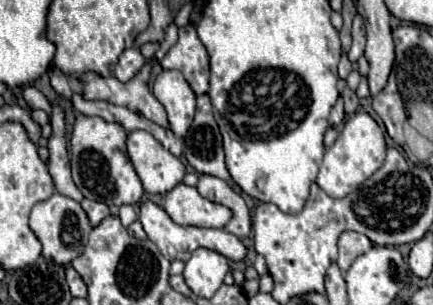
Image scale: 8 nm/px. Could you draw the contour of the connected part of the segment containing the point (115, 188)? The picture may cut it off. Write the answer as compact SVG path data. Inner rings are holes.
M77 116L71 134L71 172L73 182L81 194L89 200L103 202L107 206L137 206L145 194L143 184L127 158L127 132L117 122L107 122L99 116Z

